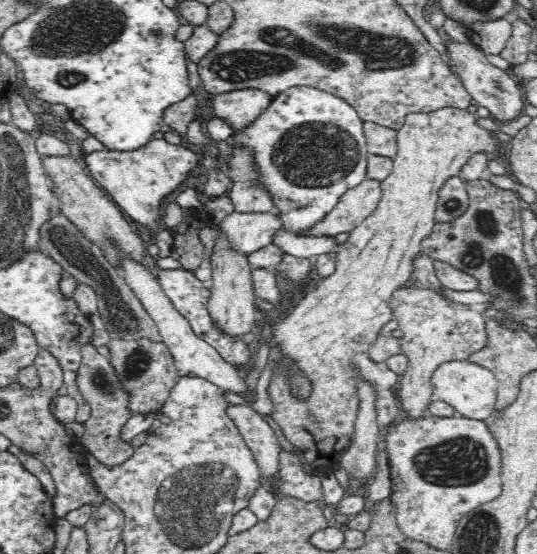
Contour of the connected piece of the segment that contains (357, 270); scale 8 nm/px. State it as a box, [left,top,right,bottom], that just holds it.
[257,107,499,503]

